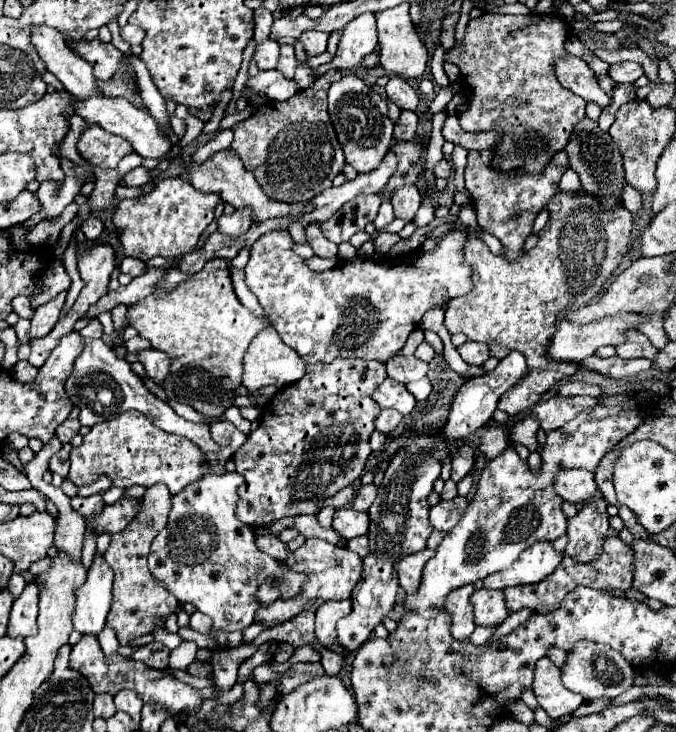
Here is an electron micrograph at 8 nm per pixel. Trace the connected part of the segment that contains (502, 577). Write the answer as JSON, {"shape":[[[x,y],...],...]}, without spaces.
{"shape":[[[538,541],[536,545],[522,551],[522,555],[506,569],[484,579],[486,589],[504,589],[510,585],[540,583],[562,563],[562,553],[558,553],[552,543]]]}

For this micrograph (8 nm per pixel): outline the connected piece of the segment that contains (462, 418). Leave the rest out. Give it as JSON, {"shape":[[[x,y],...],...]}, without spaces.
{"shape":[[[514,351],[508,357],[504,357],[494,371],[484,373],[480,377],[470,379],[468,383],[464,383],[458,389],[458,393],[456,393],[456,397],[452,401],[452,409],[450,409],[448,421],[446,421],[444,429],[442,429],[442,437],[444,439],[450,439],[450,441],[458,441],[458,439],[474,433],[476,429],[484,427],[488,423],[488,419],[492,417],[500,395],[504,391],[508,391],[522,375],[526,375],[526,357],[522,353],[518,353],[518,351]]]}

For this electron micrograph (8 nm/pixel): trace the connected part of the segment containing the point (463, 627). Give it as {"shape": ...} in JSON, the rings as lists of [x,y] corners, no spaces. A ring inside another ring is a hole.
{"shape":[[[460,587],[454,589],[448,599],[444,609],[450,611],[452,617],[452,637],[454,639],[468,639],[474,631],[474,621],[472,621],[472,603],[470,595],[474,593],[474,587]]]}

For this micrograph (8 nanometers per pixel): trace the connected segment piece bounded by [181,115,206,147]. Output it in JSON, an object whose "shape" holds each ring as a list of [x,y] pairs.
{"shape":[[[191,115],[185,120],[185,124],[186,132],[181,140],[182,147],[187,146],[197,138],[201,134],[206,123]]]}

